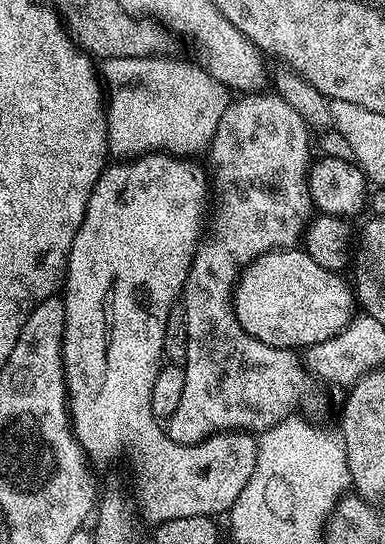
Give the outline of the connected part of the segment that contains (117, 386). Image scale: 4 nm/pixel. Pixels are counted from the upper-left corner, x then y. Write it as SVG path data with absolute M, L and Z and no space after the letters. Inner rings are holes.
M143 153L140 157L131 157L129 159L118 159L113 163L107 164L106 168L102 170L100 179L94 184L94 190L92 195L88 199L88 207L86 208L86 214L84 219L80 223L80 231L76 231L76 239L72 239L72 247L70 248L70 258L66 261L66 276L64 278L64 300L66 302L66 310L64 311L64 335L62 336L62 362L64 363L64 371L66 373L66 396L68 398L68 412L70 415L70 423L74 427L74 434L76 439L80 443L80 447L86 453L87 458L95 466L98 465L110 465L117 459L121 453L130 453L130 457L134 460L134 485L138 488L138 497L136 496L136 505L140 510L141 516L150 520L150 523L157 523L159 521L167 521L168 519L181 519L184 515L208 515L214 517L219 515L218 513L225 514L229 511L236 499L240 495L240 491L244 491L244 487L248 483L248 479L252 479L252 471L256 467L256 455L258 454L258 443L255 434L247 433L245 431L231 431L228 433L215 433L210 438L208 443L200 445L181 445L176 443L170 436L166 434L165 428L160 424L159 418L152 415L152 407L150 406L150 396L152 395L152 383L156 383L156 375L158 370L164 361L164 354L162 351L162 344L164 343L164 323L166 322L166 316L170 313L170 308L179 300L182 284L186 281L186 276L190 270L190 264L194 258L194 253L197 251L198 246L204 236L204 222L208 217L208 202L212 197L212 182L208 176L207 170L203 168L201 164L197 165L197 160L187 159L184 157L172 157L168 153Z

